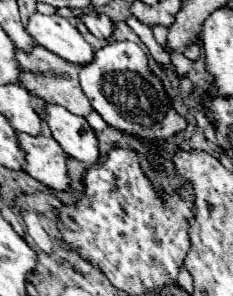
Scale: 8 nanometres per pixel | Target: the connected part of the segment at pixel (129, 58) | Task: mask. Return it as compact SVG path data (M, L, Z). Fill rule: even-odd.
M113 41L95 53L93 63L81 67L81 87L93 109L121 133L133 135L149 145L147 161L153 169L161 169L161 147L187 129L187 117L171 107L161 79L149 69L149 59L137 43Z

